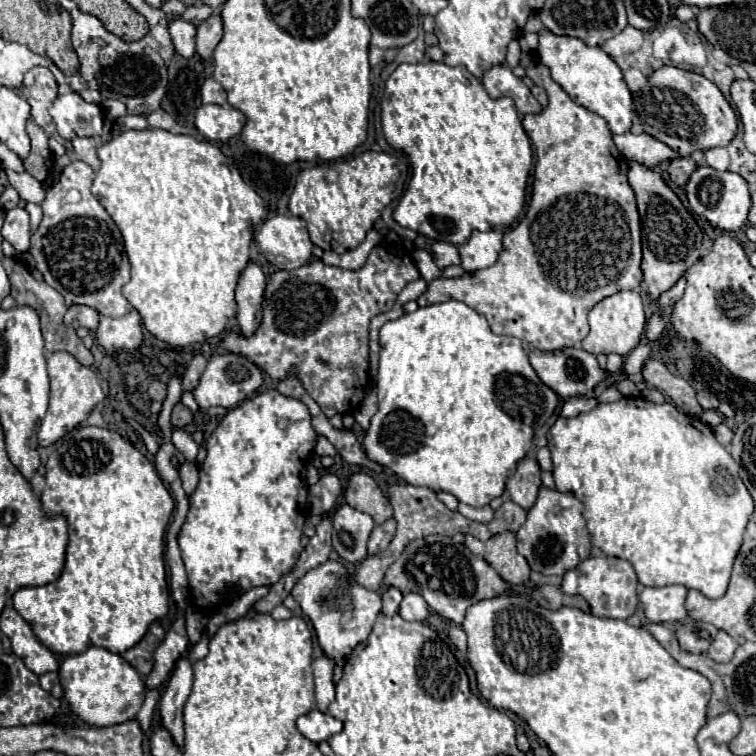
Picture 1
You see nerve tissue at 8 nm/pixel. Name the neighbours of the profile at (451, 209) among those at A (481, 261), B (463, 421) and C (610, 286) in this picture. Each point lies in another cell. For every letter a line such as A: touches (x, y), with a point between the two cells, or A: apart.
A: touches (480, 232)
B: apart
C: touches (532, 147)

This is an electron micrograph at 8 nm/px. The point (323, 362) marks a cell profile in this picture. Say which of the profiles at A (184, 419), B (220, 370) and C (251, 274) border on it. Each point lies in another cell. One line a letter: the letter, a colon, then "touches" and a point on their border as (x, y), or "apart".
A: apart
B: touches (247, 358)
C: touches (262, 315)

